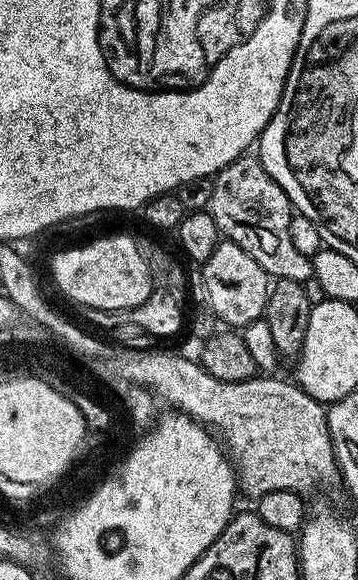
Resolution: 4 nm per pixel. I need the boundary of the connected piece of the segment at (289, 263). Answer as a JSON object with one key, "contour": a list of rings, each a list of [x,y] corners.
{"contour":[[[242,156],[230,166],[224,166],[218,174],[212,175],[207,212],[221,229],[222,235],[228,241],[239,244],[239,248],[243,248],[243,252],[247,252],[247,256],[251,256],[251,260],[255,260],[255,264],[259,264],[259,268],[263,268],[270,279],[286,278],[303,284],[313,277],[313,260],[310,255],[299,252],[295,244],[291,244],[291,220],[295,211],[289,205],[289,197],[285,195],[283,188],[279,188],[279,184],[265,175],[260,161],[256,157],[249,157]]]}

